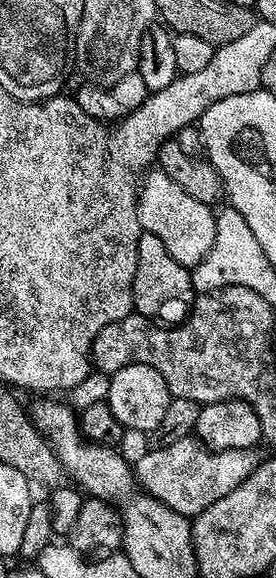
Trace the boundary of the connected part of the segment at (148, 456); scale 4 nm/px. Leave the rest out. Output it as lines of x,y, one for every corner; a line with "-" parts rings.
188,437
173,441
173,445
147,449
139,460
134,460
133,470
138,486
146,494
160,499
177,513
194,517
209,509
213,501
221,501
225,493
233,493
233,489
237,489
237,485
241,485
241,481
245,481
245,477
259,466
259,453
249,447
212,451
210,447
204,447
198,438

